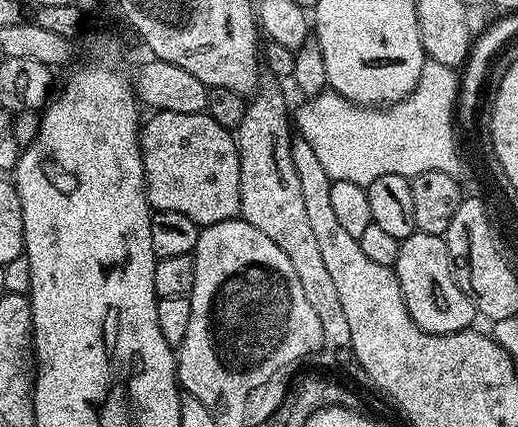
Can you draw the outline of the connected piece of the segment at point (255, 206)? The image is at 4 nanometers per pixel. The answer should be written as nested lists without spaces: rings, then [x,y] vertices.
[[[263,86],[247,102],[244,121],[236,128],[238,140],[238,156],[240,156],[240,212],[241,218],[247,223],[256,225],[264,237],[269,237],[279,247],[292,264],[296,277],[300,277],[300,285],[304,288],[304,297],[308,305],[312,305],[316,318],[320,320],[323,340],[331,343],[331,348],[349,347],[350,334],[344,309],[340,305],[340,297],[336,293],[336,284],[328,274],[324,265],[324,257],[316,237],[312,237],[312,228],[308,225],[308,213],[304,210],[304,197],[300,190],[300,180],[296,177],[296,164],[292,161],[292,115],[286,112],[286,99],[274,87]]]

